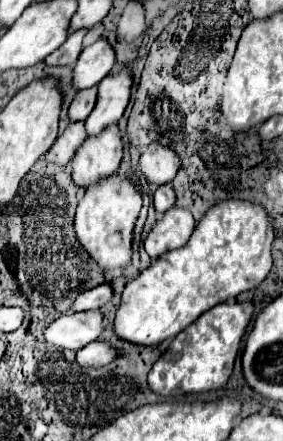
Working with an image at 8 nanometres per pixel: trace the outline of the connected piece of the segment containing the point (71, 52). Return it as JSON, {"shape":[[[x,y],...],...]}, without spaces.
{"shape":[[[80,29],[80,31],[72,31],[68,35],[68,39],[64,41],[64,47],[60,47],[60,51],[54,51],[52,55],[48,55],[46,65],[50,67],[62,67],[62,65],[74,65],[80,51],[82,51],[82,39],[88,31]]]}

